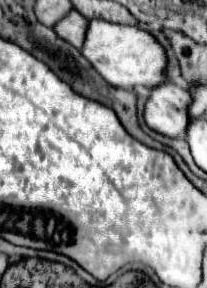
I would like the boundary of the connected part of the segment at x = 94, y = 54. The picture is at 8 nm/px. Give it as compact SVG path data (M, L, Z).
M90 19L84 45L80 53L92 63L92 67L112 85L112 87L136 87L144 85L148 89L162 83L164 67L166 67L166 53L162 45L148 33L138 27L130 25L116 25L102 19Z

